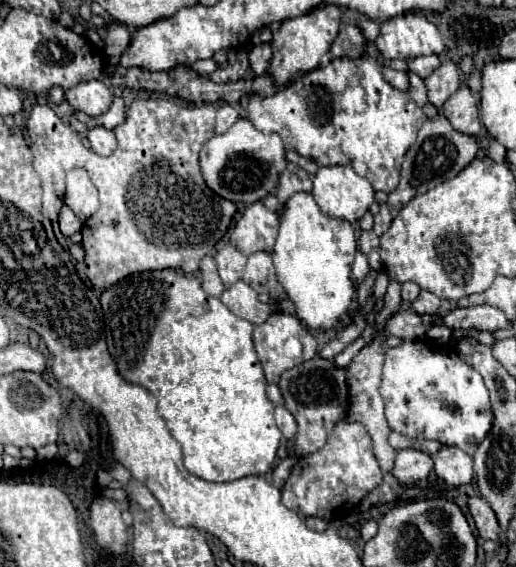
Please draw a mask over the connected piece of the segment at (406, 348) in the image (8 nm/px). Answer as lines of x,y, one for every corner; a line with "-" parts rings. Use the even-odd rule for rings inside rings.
402,340
398,346
388,348
384,370
382,370
380,394
386,402
386,420
392,430
408,438
438,440
442,444
456,446
468,452
470,456
474,454
482,438
488,434
490,424
492,424
490,396
482,382
482,376
474,368
470,368
466,362
462,362
452,348
444,348
442,345

